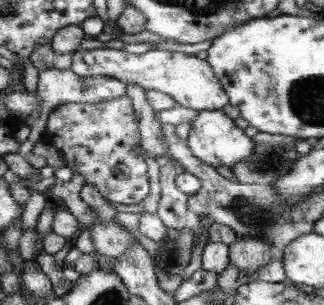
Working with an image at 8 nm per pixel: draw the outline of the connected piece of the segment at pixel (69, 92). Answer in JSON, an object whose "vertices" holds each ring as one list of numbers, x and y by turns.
{"vertices":[[57,68,47,69,39,72,39,82,37,95,43,100,43,107,40,111,40,117,30,128,28,139,19,146,18,154,25,158,25,154,33,151,36,142,41,142,46,130,46,122,51,110,63,104,97,104,115,100,126,95,126,85,113,78,113,76,88,76,81,78,75,72,68,70,57,70]]}

